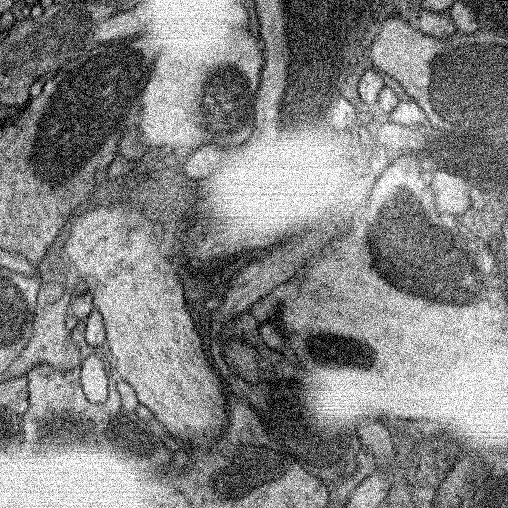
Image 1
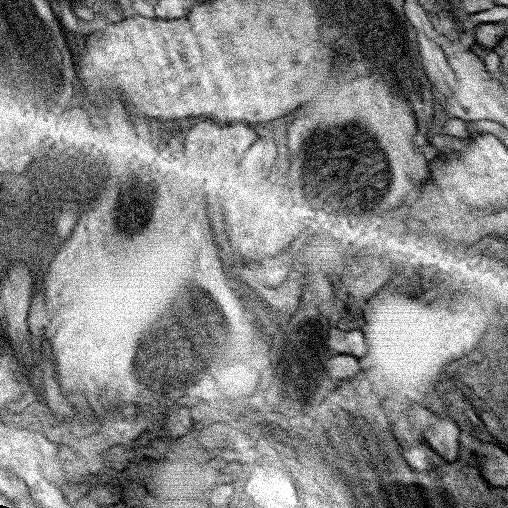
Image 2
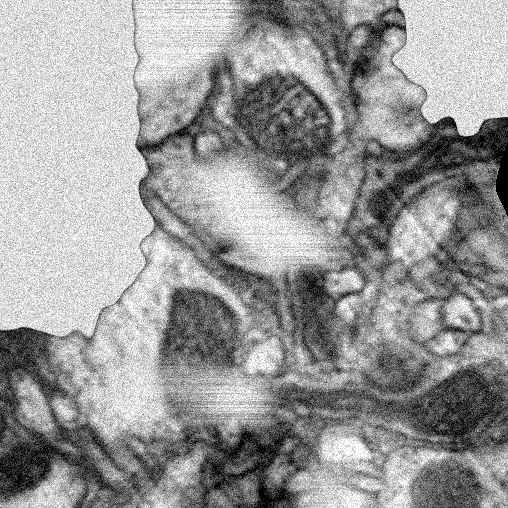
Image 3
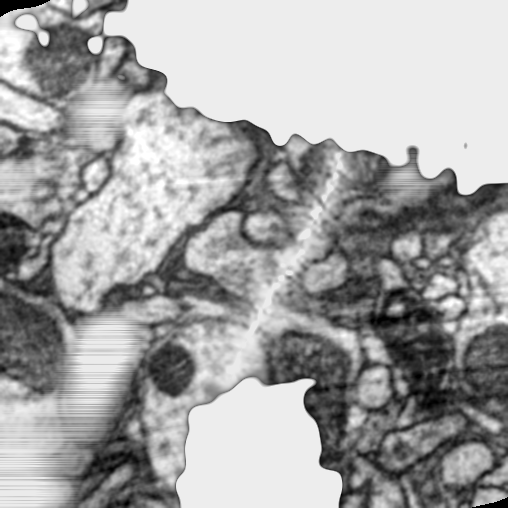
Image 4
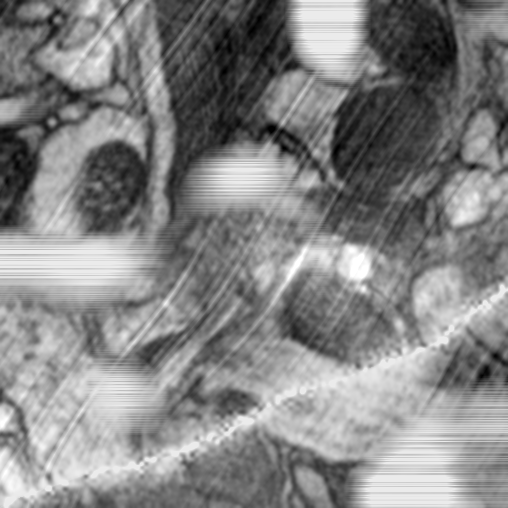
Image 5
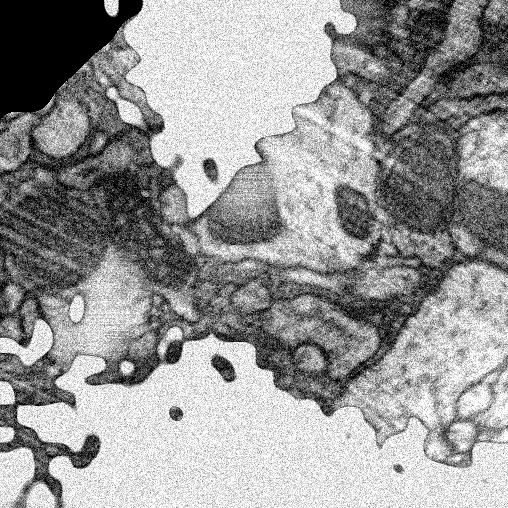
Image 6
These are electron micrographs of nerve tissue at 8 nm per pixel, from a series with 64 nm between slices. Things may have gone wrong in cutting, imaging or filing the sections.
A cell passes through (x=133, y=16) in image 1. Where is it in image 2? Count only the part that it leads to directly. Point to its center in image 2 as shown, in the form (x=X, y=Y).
(x=438, y=74)

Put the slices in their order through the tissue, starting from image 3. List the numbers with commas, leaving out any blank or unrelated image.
3, 2, 4, 6, 5, 1

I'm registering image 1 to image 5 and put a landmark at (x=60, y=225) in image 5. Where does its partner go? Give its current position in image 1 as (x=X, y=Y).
(x=171, y=136)

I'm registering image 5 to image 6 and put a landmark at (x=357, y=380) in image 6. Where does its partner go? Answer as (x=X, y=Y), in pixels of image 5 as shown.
(x=82, y=325)

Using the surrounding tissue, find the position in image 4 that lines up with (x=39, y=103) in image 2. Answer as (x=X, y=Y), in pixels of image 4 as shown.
(x=52, y=357)

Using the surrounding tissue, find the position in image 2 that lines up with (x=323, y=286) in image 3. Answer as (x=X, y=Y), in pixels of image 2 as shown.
(x=325, y=338)

